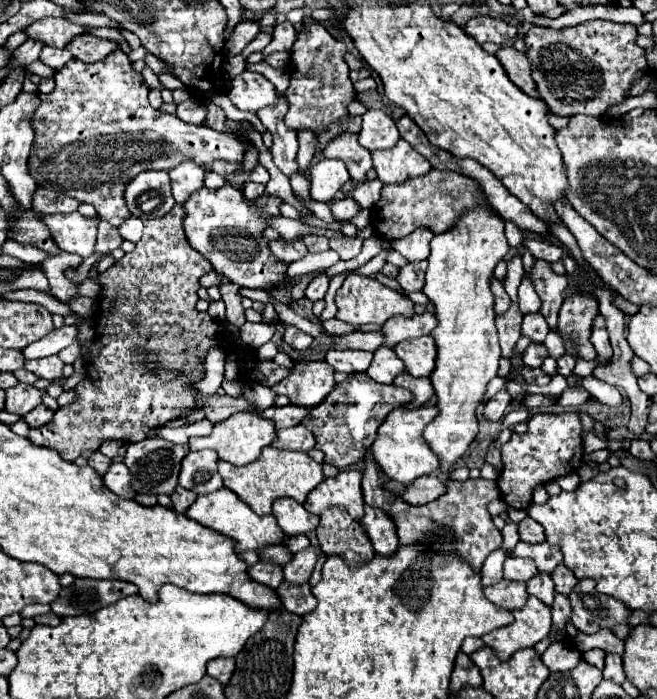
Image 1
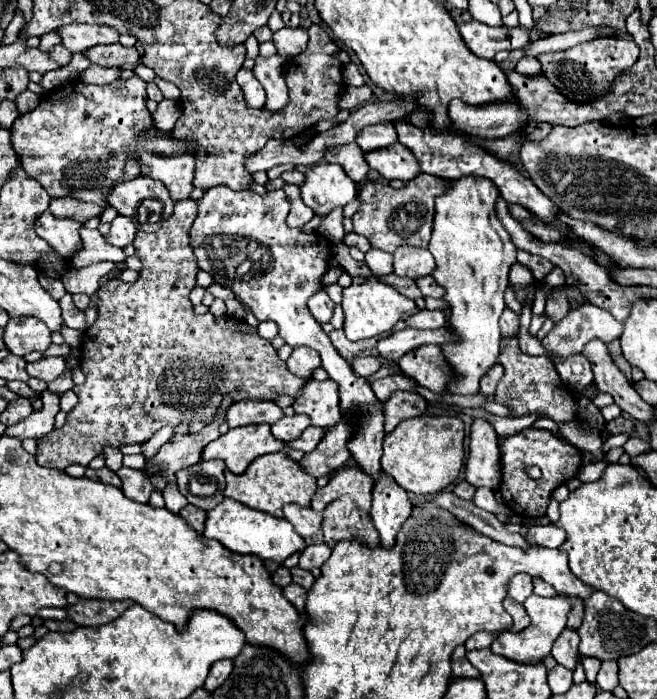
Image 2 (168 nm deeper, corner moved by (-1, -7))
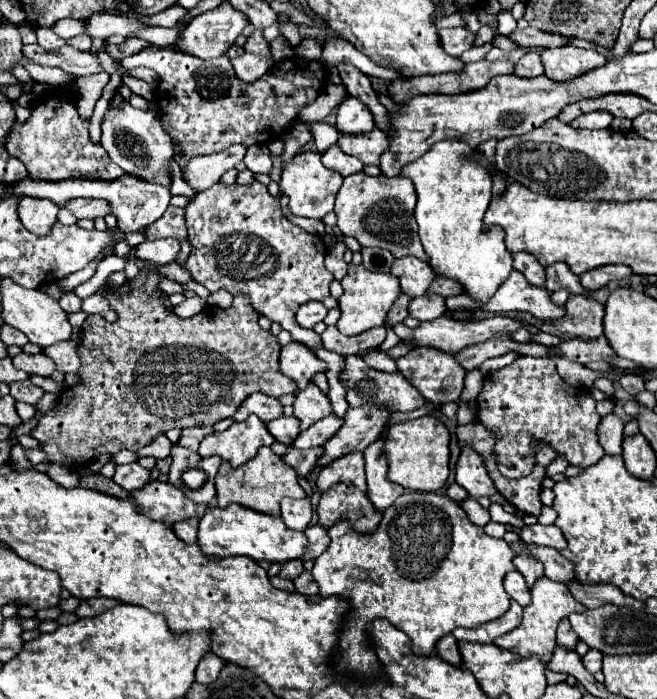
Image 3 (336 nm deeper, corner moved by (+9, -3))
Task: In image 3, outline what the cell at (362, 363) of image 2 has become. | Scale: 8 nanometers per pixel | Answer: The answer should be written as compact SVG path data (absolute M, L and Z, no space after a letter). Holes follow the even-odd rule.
M369 350L363 354L363 360L375 368L375 370L383 370L383 372L397 372L397 364L395 360L387 354L387 352L381 352L381 350Z

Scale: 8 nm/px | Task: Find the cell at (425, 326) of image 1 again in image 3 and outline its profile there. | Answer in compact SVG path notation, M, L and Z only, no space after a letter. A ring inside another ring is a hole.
M425 294L419 298L413 298L409 304L409 316L421 320L421 322L429 322L435 320L437 316L445 314L447 306L445 306L445 298L437 296L437 294Z

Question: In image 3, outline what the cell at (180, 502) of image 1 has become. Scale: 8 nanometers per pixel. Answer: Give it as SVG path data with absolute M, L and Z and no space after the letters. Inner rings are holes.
M181 520L173 526L173 532L185 542L185 544L195 544L197 542L197 524L199 520Z

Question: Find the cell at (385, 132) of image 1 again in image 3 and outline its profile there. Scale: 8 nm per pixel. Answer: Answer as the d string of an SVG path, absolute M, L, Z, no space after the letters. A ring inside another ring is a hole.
M347 96L339 106L337 106L337 124L341 132L345 134L365 134L375 128L373 114L369 108L353 96Z

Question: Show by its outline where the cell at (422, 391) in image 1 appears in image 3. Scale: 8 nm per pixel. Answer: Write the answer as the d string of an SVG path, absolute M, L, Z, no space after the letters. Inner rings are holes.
M349 408L345 412L345 424L339 432L333 434L333 438L323 444L323 454L319 456L315 466L321 468L351 450L365 450L381 436L389 416L391 412L385 412L381 408Z

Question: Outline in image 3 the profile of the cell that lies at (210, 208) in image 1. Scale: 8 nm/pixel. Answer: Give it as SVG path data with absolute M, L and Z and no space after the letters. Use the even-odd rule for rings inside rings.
M221 182L201 194L195 196L195 200L185 208L185 220L187 220L187 228L189 228L189 242L193 246L189 260L185 262L185 270L189 270L189 274L193 276L195 282L199 282L201 286L205 286L209 292L217 292L221 288L225 288L227 292L235 294L245 294L251 298L253 308L257 308L259 314L267 316L271 322L279 322L285 330L291 332L293 340L299 340L303 344L307 344L317 358L321 358L323 362L327 362L327 380L331 386L329 392L329 400L333 406L333 414L337 416L345 416L349 404L345 400L345 388L343 384L337 380L341 364L343 364L343 356L339 356L337 352L329 352L321 346L321 338L319 334L315 334L313 330L305 330L301 326L295 324L293 316L297 312L297 308L305 302L311 300L323 300L325 296L329 296L329 284L333 280L333 274L325 268L323 260L327 256L327 244L321 236L309 234L303 228L291 224L283 214L281 214L281 206L279 206L279 198L271 196L265 184L253 182L249 186L239 186L239 184L231 184L231 186L223 186Z

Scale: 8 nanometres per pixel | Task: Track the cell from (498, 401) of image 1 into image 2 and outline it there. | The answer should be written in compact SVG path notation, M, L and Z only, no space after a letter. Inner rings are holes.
M477 418L471 424L471 444L465 468L465 480L473 486L497 488L501 482L499 472L499 448L497 432L485 418Z

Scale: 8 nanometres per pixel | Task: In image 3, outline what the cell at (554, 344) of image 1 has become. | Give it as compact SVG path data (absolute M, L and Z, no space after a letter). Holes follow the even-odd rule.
M515 252L513 254L513 270L521 272L533 286L545 288L545 268L537 262L535 256L529 256L525 252Z

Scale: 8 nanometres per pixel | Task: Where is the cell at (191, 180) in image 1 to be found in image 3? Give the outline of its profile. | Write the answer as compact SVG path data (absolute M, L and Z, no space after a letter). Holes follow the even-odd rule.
M123 100L119 108L107 108L101 120L101 130L101 146L107 150L109 158L127 174L135 174L149 182L171 186L169 162L173 158L173 142L169 140L169 134L161 128L161 122L157 120L155 112L137 110L127 100Z

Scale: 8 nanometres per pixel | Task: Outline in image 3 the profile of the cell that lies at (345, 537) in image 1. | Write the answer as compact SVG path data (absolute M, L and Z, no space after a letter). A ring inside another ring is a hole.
M339 482L325 490L317 504L319 524L331 528L337 520L349 520L357 532L375 532L381 522L381 512L373 508L365 492L351 482Z

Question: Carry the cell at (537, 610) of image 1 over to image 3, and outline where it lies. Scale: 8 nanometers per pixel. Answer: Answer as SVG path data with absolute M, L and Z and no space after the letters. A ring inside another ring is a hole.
M545 576L535 582L535 586L531 588L531 596L533 596L533 602L525 608L521 624L513 632L509 632L505 636L499 636L493 644L501 646L501 648L505 648L505 650L509 650L509 652L513 652L513 654L517 654L521 658L539 656L547 664L551 660L551 656L553 656L555 646L557 646L555 630L557 630L559 622L563 618L567 618L569 614L585 612L587 608L571 596L571 592L569 592L569 588L565 584L557 584L557 582L553 582L553 580L545 578Z

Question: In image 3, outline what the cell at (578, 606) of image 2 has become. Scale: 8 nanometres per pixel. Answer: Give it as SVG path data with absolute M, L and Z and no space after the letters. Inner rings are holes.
M565 618L565 620L559 624L559 628L557 628L557 644L559 644L561 648L575 650L577 642L579 642L579 638L577 638L577 634L573 632L571 624L569 624L569 622L567 622L567 618Z

